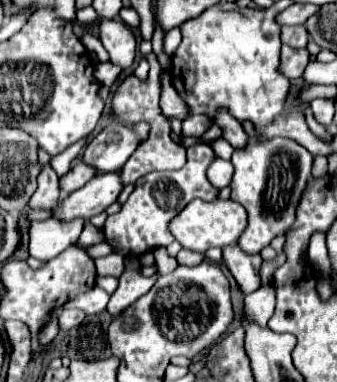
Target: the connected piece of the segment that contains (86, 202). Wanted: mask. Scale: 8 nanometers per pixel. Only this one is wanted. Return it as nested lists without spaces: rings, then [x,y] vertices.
[[[106,173],[102,177],[92,177],[84,187],[70,193],[66,199],[58,203],[52,211],[52,217],[58,221],[72,221],[72,219],[90,219],[102,213],[108,205],[116,201],[122,191],[122,183],[118,173]]]

